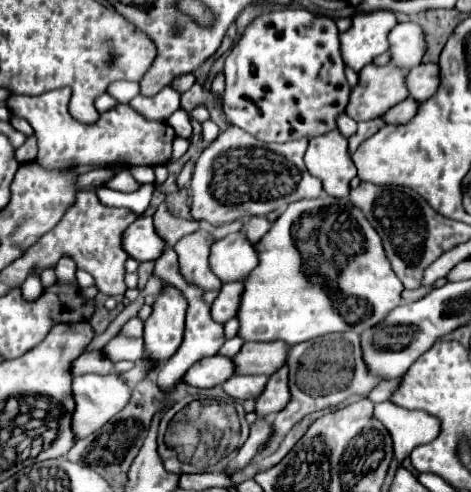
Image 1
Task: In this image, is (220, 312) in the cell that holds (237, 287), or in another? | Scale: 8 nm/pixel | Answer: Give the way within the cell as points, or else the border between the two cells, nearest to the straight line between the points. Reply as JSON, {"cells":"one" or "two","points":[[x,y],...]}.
{"cells":"one","points":[[216,311]]}

